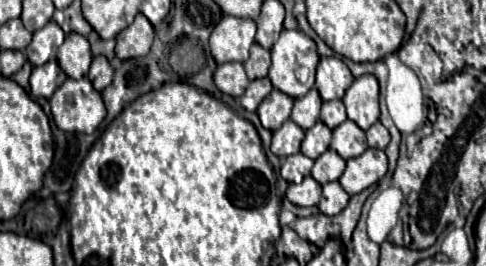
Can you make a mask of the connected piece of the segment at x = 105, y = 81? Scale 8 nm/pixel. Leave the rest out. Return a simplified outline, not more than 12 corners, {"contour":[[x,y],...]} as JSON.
{"contour":[[106,57],[92,59],[88,79],[96,91],[112,83]]}

